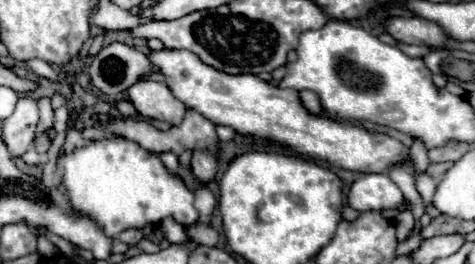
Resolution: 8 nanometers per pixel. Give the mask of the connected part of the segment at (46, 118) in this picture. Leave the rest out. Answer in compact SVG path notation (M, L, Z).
M40 99L40 101L38 101L38 107L40 107L38 133L42 133L44 129L52 127L52 121L54 121L54 111L52 111L52 107L50 107L50 99Z

